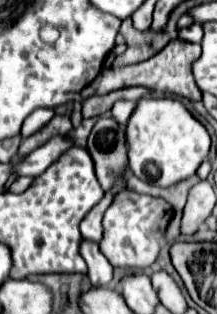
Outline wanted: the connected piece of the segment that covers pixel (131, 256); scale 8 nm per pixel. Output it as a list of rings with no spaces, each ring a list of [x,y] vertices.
[[[126,188],[114,196],[110,208],[104,212],[104,238],[100,242],[100,252],[114,268],[148,268],[158,258],[160,242],[164,240],[170,218],[172,208],[166,200]]]

